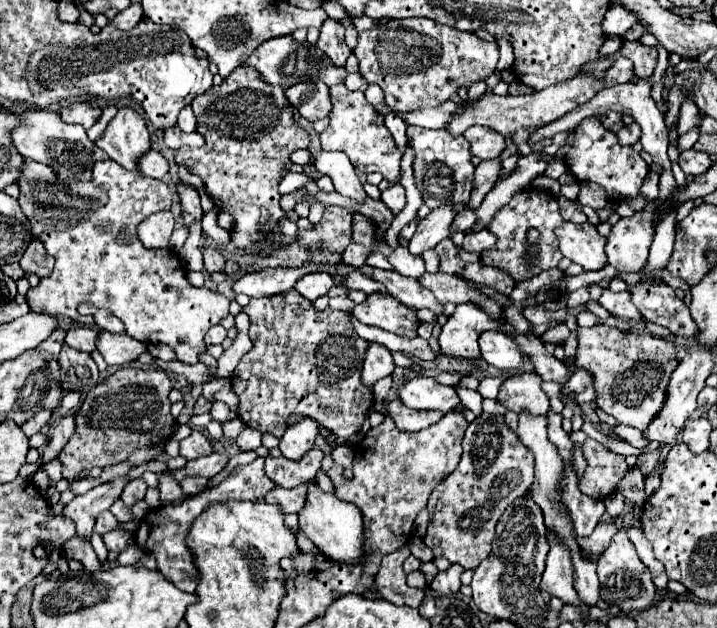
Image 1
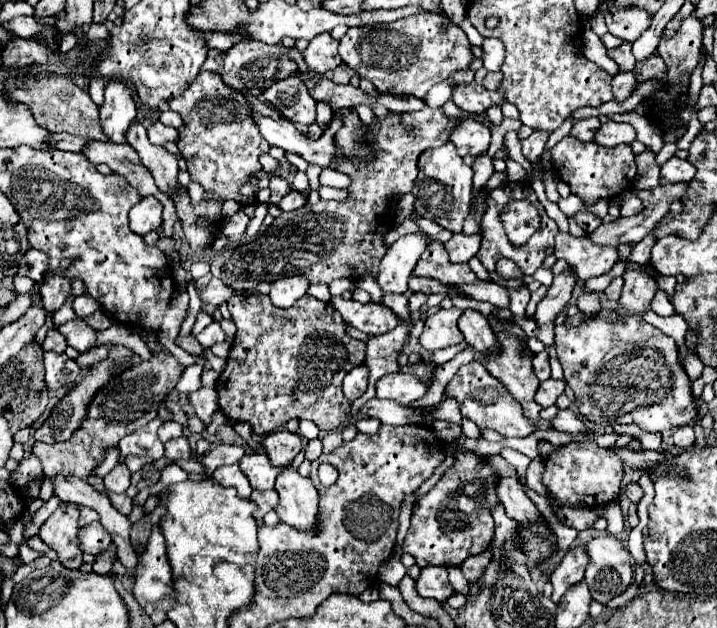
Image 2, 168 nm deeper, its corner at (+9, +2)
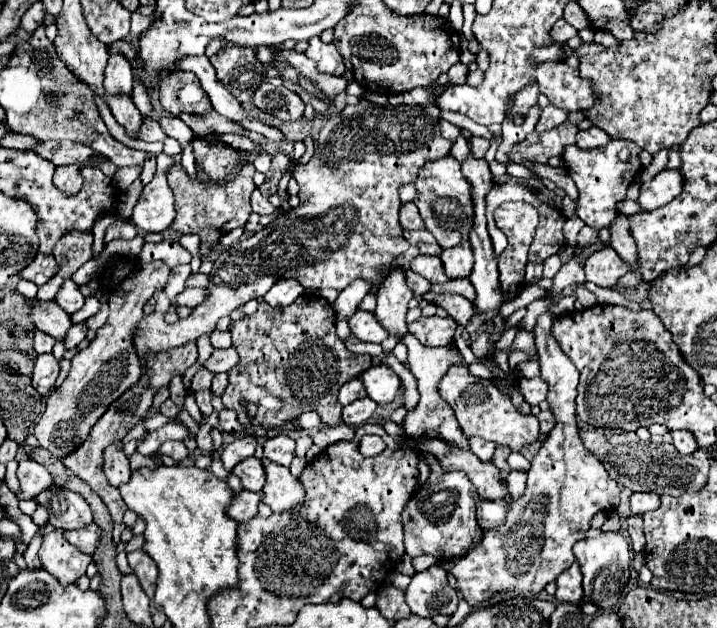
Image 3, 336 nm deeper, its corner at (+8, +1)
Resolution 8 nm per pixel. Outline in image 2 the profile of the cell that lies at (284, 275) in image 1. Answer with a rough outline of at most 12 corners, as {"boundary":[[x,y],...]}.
{"boundary":[[223,280],[211,282],[199,292],[207,304],[221,306],[237,292]]}

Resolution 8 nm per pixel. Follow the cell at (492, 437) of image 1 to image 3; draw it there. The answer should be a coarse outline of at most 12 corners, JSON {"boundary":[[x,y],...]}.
{"boundary":[[434,457],[402,511],[410,557],[444,563],[482,539],[478,493]]}

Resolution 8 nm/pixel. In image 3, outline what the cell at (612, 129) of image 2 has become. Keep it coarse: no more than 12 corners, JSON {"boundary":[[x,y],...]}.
{"boundary":[[602,129],[578,133],[576,147],[594,149],[606,145],[610,137]]}

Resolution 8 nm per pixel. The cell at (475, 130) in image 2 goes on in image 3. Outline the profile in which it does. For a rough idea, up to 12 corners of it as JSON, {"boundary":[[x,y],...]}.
{"boundary":[[438,121],[442,137],[456,141],[460,129],[448,121]]}

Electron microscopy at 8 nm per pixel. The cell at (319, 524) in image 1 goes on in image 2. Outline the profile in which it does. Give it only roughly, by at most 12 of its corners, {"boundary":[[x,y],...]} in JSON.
{"boundary":[[277,476],[275,512],[301,532],[319,524],[319,492],[309,478]]}

